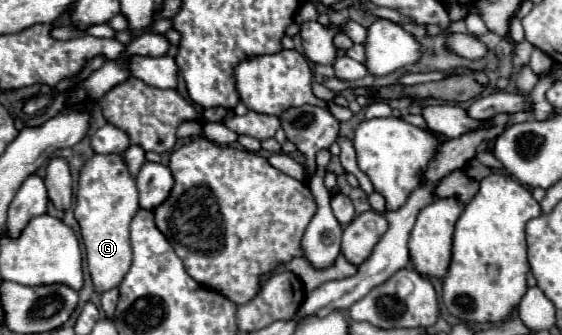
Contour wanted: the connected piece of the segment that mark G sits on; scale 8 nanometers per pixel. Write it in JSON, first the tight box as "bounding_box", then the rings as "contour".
{"bounding_box":[75,154,139,292],"contour":[[[95,154],[91,156],[79,176],[75,220],[81,226],[81,236],[87,250],[89,274],[95,290],[105,292],[121,284],[123,276],[131,266],[131,244],[129,224],[139,210],[139,192],[135,178],[129,174],[121,154]]]}

